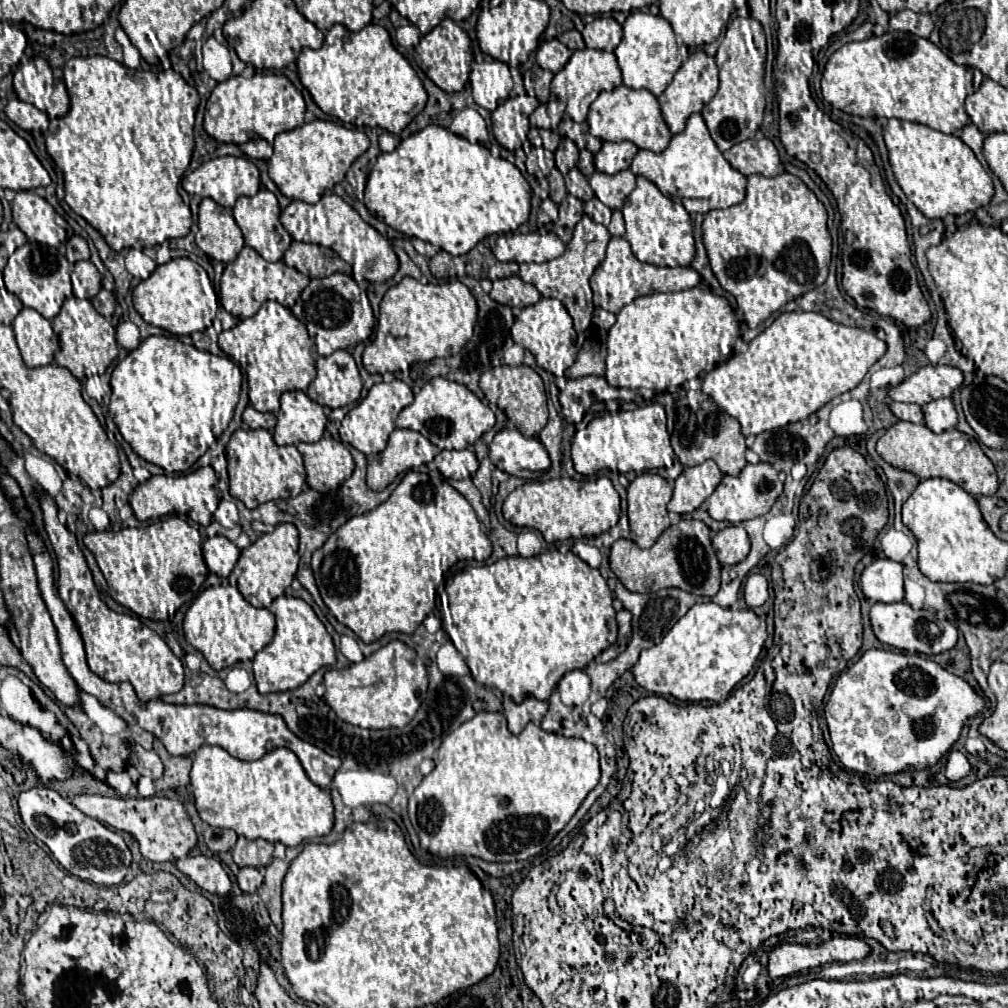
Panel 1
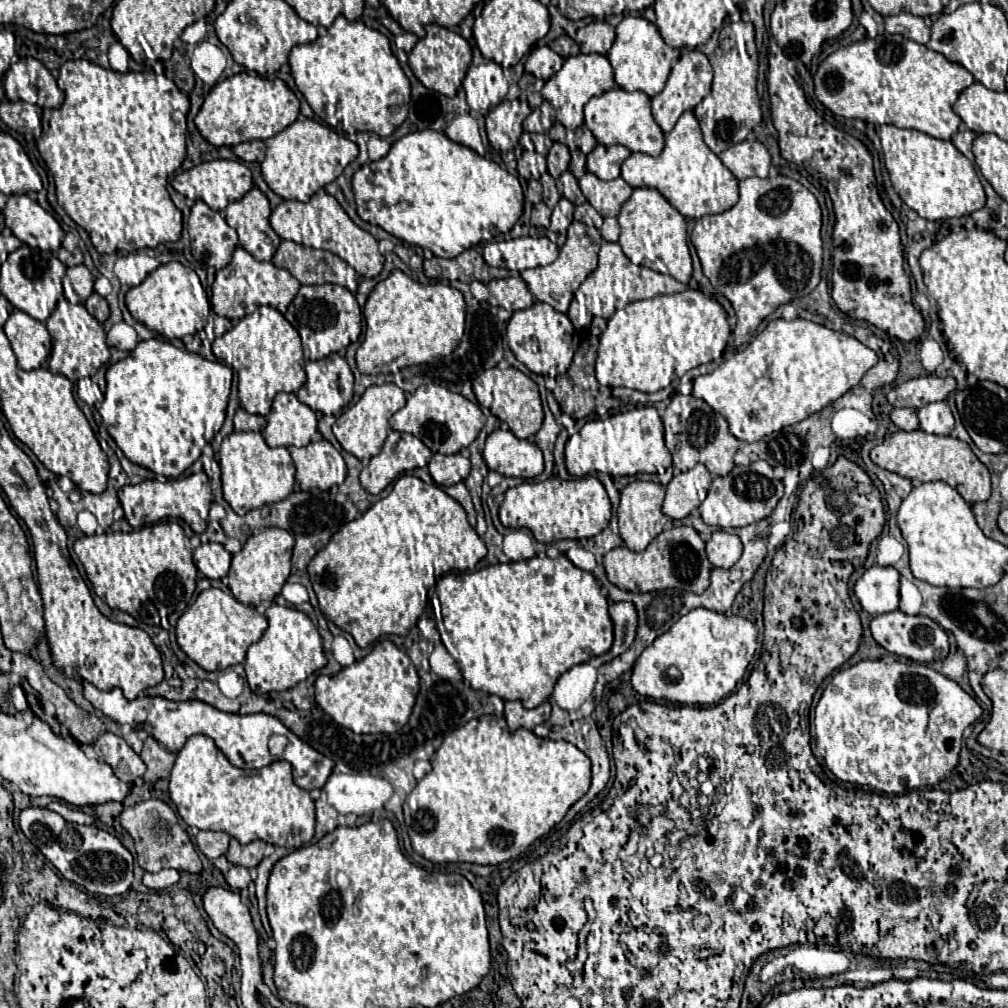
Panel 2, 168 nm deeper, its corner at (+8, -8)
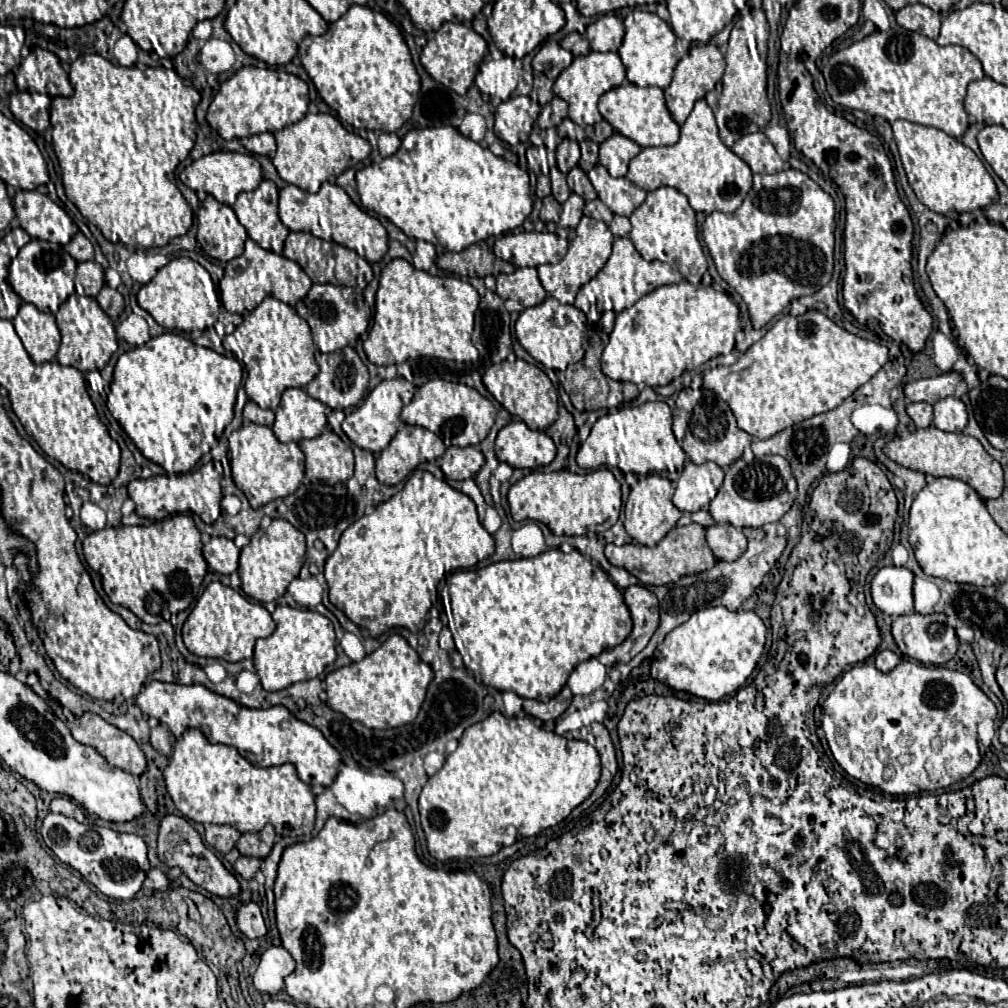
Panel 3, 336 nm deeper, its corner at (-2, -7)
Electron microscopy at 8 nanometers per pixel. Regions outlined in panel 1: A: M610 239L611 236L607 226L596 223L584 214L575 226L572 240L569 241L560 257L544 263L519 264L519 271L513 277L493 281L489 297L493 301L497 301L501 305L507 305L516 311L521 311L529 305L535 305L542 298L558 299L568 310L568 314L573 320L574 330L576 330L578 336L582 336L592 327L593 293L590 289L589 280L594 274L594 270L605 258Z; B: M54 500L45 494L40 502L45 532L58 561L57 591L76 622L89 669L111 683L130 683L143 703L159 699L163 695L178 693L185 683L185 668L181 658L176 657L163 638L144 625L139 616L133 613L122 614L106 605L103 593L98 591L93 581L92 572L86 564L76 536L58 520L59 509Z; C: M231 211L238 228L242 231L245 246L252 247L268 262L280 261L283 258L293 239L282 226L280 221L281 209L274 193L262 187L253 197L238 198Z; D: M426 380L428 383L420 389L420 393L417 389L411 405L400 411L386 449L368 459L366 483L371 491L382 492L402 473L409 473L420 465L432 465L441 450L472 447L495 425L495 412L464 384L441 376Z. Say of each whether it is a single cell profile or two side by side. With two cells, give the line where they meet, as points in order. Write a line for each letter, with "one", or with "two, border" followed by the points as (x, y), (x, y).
A: two, border (516, 274), (525, 282), (531, 284), (543, 297)
B: one
C: one
D: two, border (395, 428), (415, 430), (441, 449)

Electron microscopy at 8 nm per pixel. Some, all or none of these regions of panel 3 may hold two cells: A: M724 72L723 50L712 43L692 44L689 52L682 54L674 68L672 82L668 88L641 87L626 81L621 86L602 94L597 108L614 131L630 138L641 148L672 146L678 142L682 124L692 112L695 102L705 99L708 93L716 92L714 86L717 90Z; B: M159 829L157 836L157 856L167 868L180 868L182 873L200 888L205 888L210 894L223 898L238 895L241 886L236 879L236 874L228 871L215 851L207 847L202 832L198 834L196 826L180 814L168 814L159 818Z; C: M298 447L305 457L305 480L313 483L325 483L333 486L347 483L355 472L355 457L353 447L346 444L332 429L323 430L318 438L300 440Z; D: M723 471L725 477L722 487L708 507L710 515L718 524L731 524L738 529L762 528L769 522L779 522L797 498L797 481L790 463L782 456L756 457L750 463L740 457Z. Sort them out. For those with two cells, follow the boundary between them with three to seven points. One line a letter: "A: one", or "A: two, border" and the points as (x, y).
A: two, border (663, 89), (667, 110), (671, 117), (681, 126)
B: one
C: one
D: one

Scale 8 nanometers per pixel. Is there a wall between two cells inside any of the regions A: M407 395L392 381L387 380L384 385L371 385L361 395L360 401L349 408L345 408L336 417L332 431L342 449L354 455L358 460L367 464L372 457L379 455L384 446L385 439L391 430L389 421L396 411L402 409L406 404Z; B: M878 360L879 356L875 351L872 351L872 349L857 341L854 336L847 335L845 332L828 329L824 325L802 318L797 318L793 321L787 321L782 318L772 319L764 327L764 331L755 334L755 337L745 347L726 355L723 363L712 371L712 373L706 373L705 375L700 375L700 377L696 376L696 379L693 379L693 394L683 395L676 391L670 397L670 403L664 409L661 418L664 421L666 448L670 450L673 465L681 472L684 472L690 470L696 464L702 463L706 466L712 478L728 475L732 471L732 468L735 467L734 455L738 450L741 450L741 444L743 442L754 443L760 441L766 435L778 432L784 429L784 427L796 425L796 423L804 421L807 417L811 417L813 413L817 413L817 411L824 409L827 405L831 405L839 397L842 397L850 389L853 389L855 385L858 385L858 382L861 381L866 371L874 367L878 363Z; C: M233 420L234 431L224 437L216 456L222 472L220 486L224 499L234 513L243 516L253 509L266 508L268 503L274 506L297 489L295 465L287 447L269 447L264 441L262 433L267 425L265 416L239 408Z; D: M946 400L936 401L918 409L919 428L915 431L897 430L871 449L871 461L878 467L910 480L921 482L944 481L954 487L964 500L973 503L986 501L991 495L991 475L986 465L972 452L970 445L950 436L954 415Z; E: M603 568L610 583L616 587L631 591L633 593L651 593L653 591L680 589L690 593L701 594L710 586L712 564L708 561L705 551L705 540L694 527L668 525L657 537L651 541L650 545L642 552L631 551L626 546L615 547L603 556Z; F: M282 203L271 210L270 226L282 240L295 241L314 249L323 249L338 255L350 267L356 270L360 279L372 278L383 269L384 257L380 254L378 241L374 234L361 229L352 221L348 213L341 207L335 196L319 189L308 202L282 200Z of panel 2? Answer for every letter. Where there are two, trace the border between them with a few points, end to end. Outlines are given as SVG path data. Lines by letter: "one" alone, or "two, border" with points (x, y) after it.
A: one
B: two, border (692, 395), (705, 400), (718, 412), (727, 423), (728, 429), (741, 443)
C: two, border (234, 430), (256, 430), (261, 433)
D: two, border (919, 428), (931, 434), (949, 435)
E: one
F: one

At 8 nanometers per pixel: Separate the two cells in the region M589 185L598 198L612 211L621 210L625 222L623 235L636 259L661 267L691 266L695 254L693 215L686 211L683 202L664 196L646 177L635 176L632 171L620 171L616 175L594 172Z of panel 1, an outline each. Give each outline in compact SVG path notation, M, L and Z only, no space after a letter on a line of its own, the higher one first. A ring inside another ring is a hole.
M620 171L616 175L594 172L589 177L589 185L598 198L612 211L621 210L628 195L636 186L636 176L632 171Z
M636 176L636 186L621 208L625 222L623 235L636 259L661 267L691 266L695 254L693 215L683 202L664 196L646 177Z

